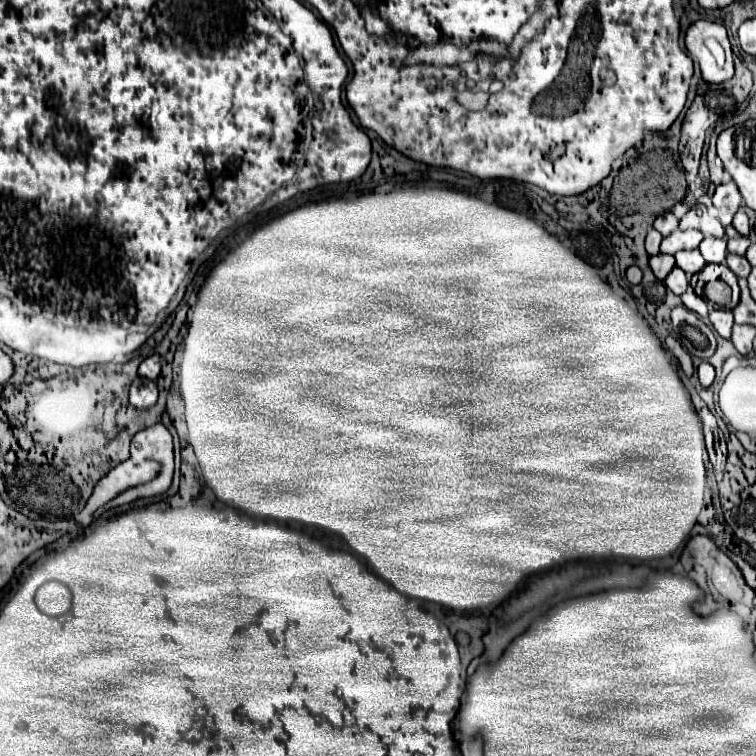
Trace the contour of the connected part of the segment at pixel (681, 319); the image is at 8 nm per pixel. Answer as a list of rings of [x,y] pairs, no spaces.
[[[684,306],[675,307],[671,311],[671,322],[674,337],[682,343],[682,347],[690,353],[700,357],[702,361],[710,359],[716,351],[716,337],[712,329],[694,313]]]

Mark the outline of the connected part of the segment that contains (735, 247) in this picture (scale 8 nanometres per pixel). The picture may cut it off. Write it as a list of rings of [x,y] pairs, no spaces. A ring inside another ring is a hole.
[[[732,225],[726,227],[726,241],[728,241],[728,251],[730,251],[730,253],[744,255],[746,249],[750,247],[750,239],[748,239],[748,237],[742,237]]]

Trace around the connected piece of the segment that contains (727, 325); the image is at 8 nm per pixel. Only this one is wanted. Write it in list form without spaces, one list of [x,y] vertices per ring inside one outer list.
[[[712,309],[708,319],[710,319],[710,323],[714,325],[714,329],[716,329],[724,339],[730,339],[730,331],[732,331],[732,325],[734,325],[732,311],[728,311],[728,309]]]

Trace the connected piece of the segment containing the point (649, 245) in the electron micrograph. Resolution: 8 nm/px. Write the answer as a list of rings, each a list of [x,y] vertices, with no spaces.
[[[652,229],[652,231],[646,235],[646,251],[648,251],[648,255],[656,255],[656,253],[658,253],[660,241],[662,241],[662,235],[660,235],[656,229]]]

